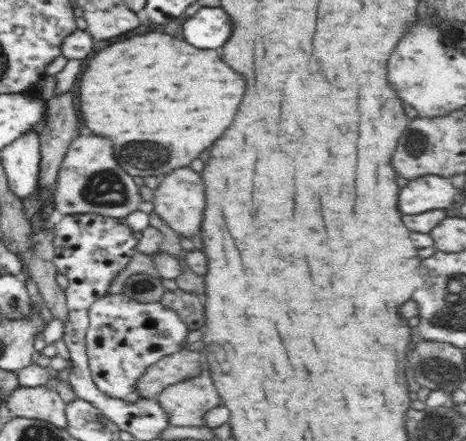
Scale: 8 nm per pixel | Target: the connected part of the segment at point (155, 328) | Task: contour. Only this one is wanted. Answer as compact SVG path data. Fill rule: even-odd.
M108 294L94 301L88 309L89 325L85 333L84 343L88 354L88 369L96 388L104 392L105 396L114 397L120 401L136 403L142 396L139 395L138 381L144 372L159 359L176 353L180 343L186 339L189 329L180 319L174 309L168 309L162 302L140 302L121 294Z

